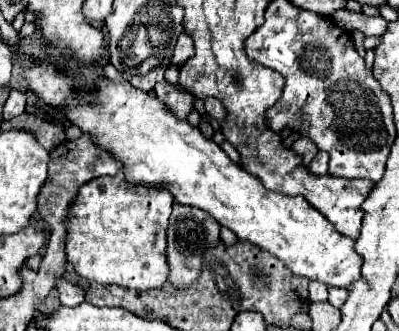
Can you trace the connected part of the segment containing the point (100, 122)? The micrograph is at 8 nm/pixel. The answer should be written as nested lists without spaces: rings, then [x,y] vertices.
[[[30,59],[24,63],[26,63],[26,79],[28,79],[30,87],[34,89],[34,93],[44,103],[62,105],[68,113],[70,123],[78,125],[84,133],[90,133],[94,143],[98,143],[100,147],[110,151],[118,161],[122,161],[124,175],[128,181],[170,189],[170,193],[174,195],[174,199],[178,203],[204,209],[220,225],[234,231],[240,241],[250,241],[250,243],[258,245],[260,249],[276,255],[286,265],[286,269],[290,269],[298,277],[306,277],[310,281],[320,281],[328,287],[344,287],[344,289],[350,287],[354,281],[362,279],[362,271],[360,271],[362,255],[356,253],[354,239],[344,237],[338,231],[334,231],[330,221],[326,221],[326,217],[322,217],[322,213],[318,213],[302,197],[288,197],[288,195],[266,189],[258,177],[254,177],[240,165],[232,163],[232,159],[222,151],[222,147],[216,145],[214,141],[206,139],[200,133],[200,129],[192,127],[188,121],[176,119],[168,111],[168,107],[162,101],[158,101],[152,93],[140,91],[126,81],[116,83],[116,81],[104,79],[100,83],[100,91],[98,91],[96,99],[90,99],[90,97],[78,99],[78,95],[74,95],[70,91],[72,81],[68,77],[56,73],[50,65],[36,65]]]

